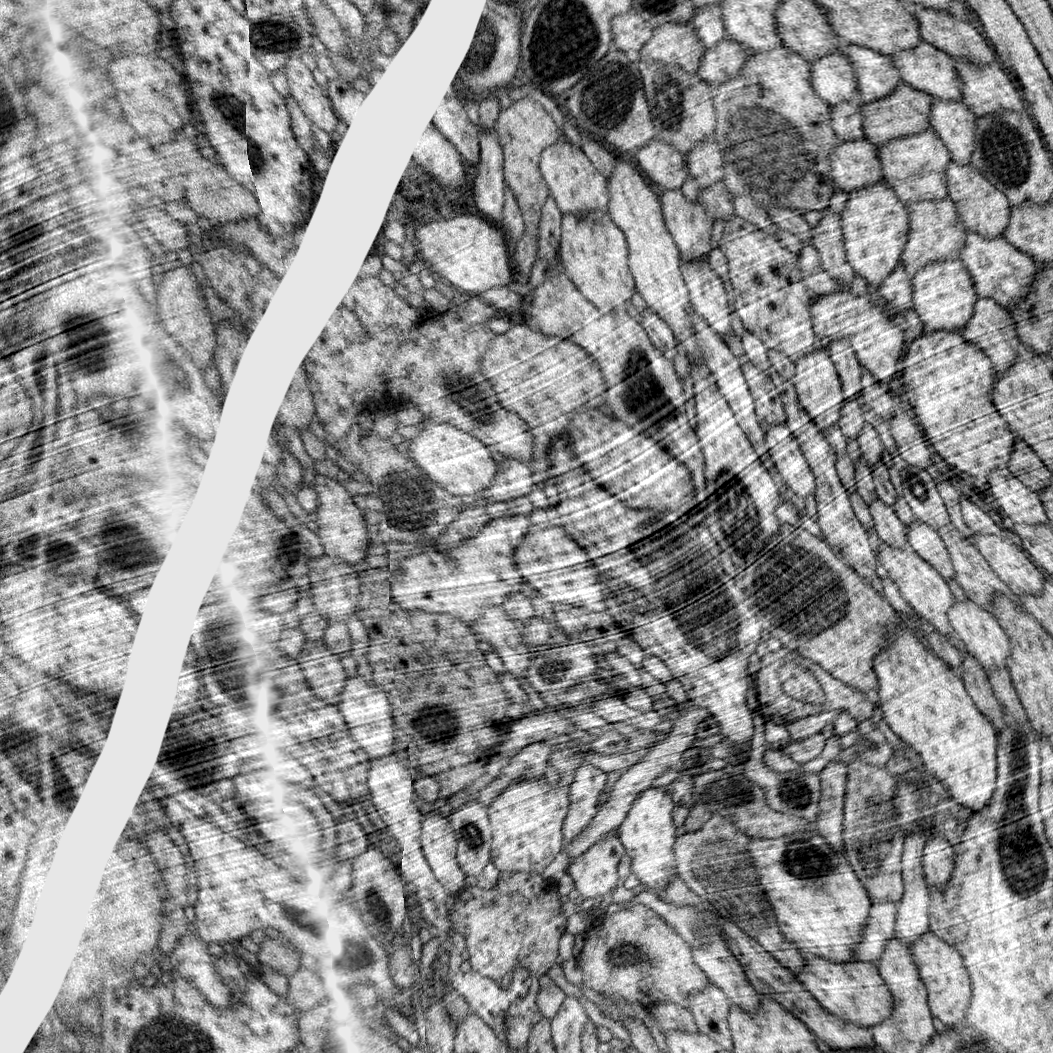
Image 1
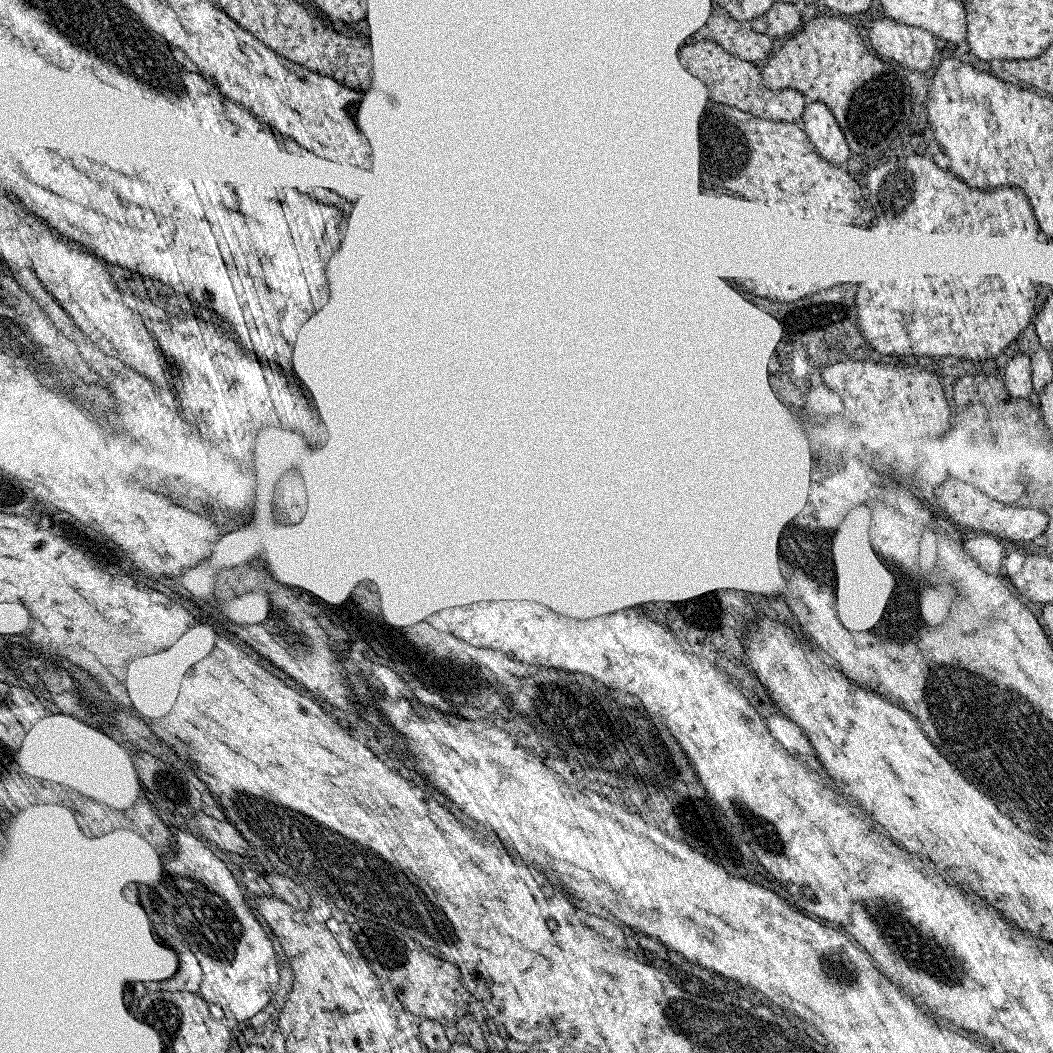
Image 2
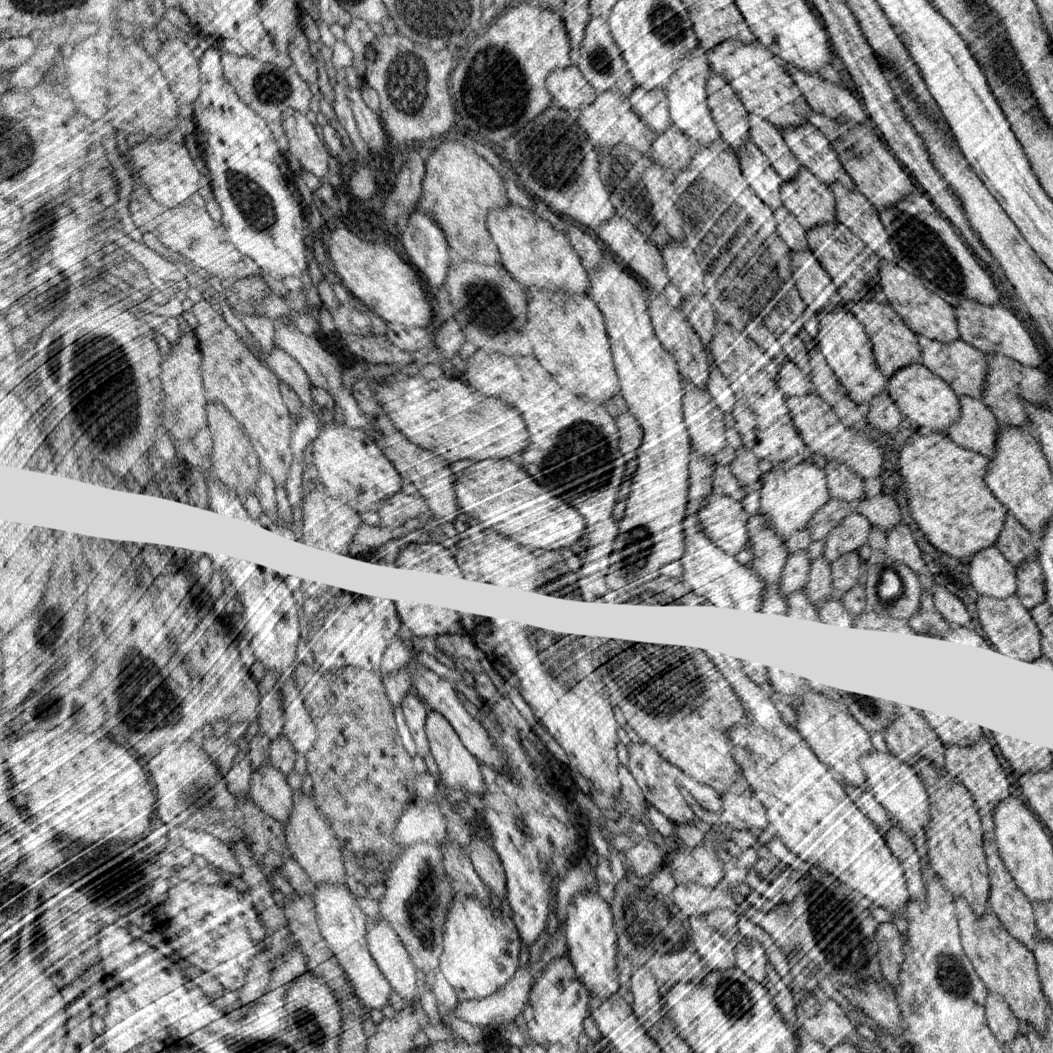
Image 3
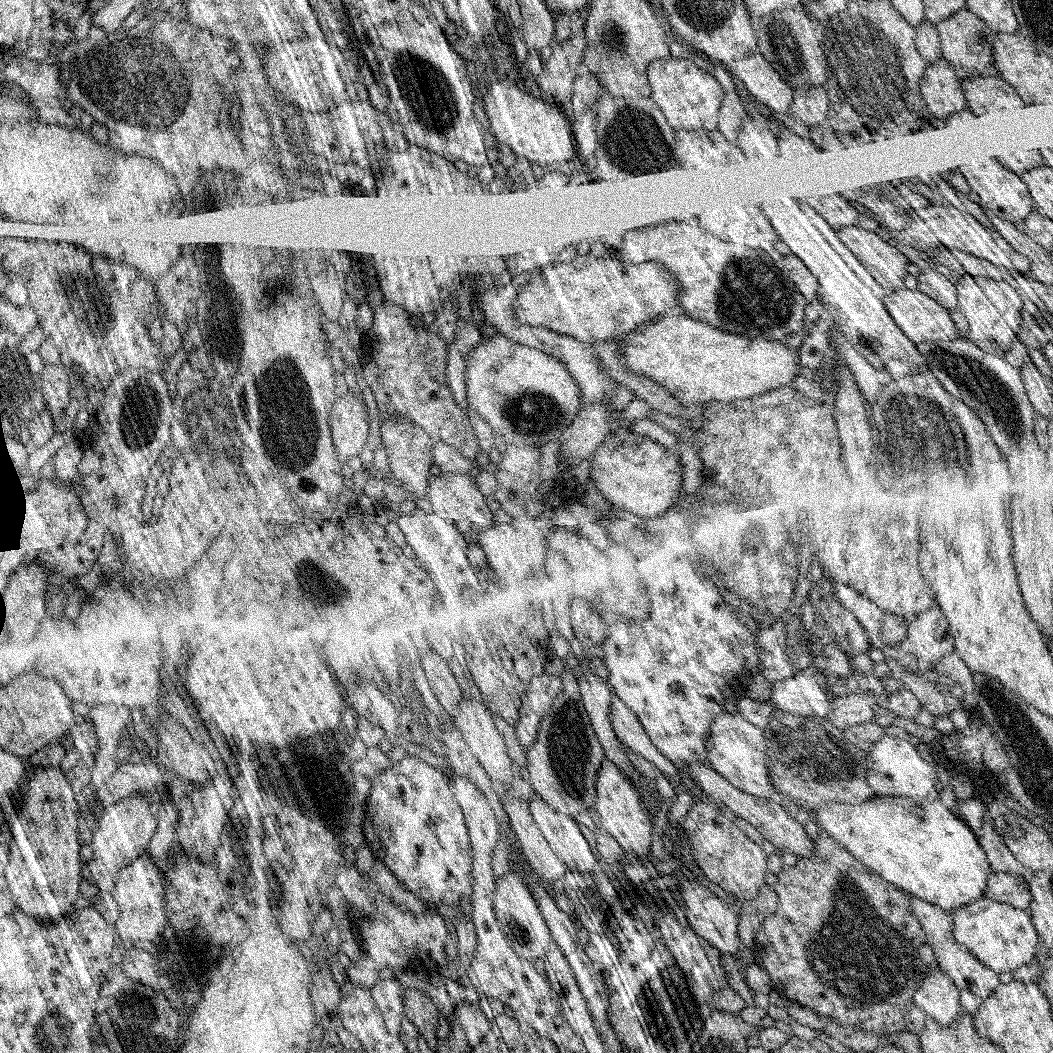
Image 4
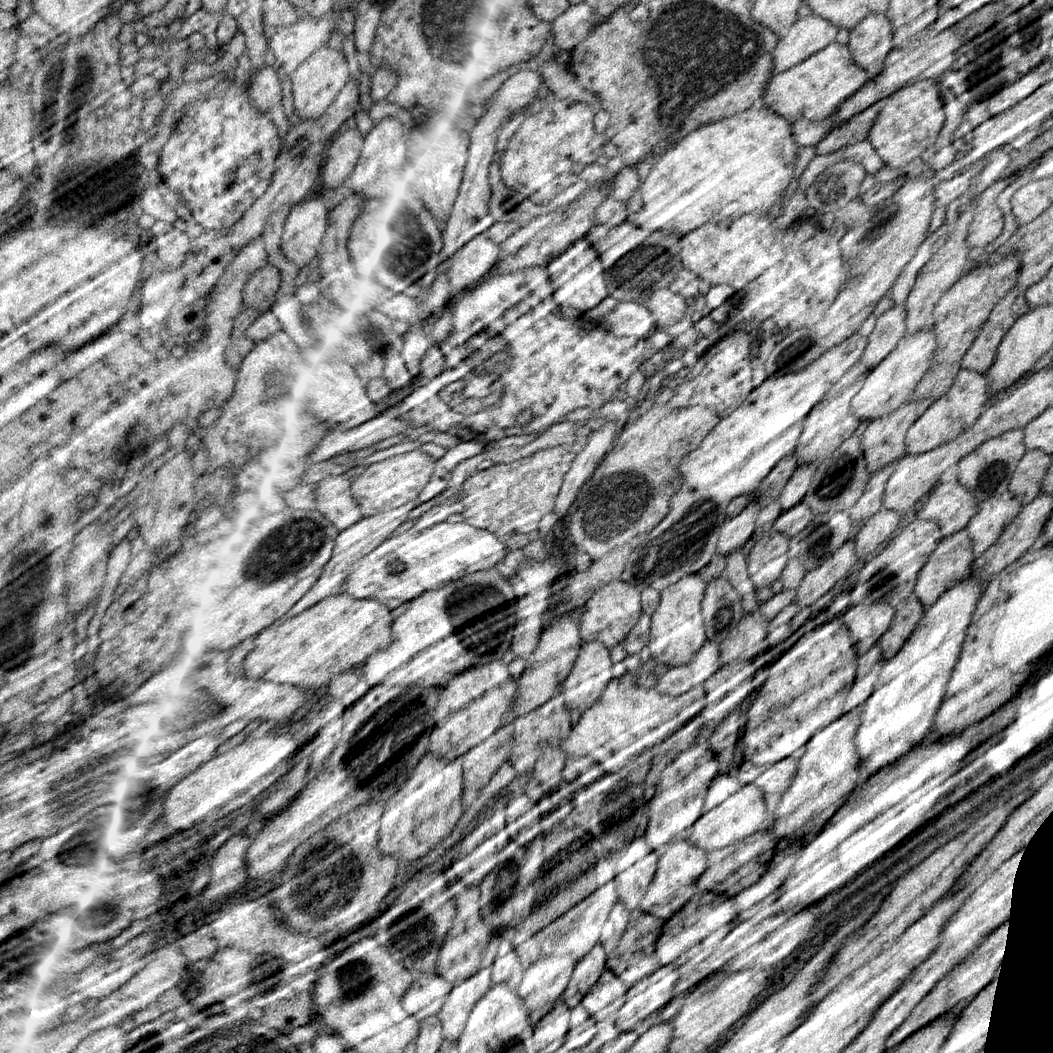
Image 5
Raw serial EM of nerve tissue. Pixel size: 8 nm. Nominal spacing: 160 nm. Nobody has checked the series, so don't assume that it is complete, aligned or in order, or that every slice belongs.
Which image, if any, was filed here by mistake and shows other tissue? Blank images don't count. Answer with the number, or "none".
2

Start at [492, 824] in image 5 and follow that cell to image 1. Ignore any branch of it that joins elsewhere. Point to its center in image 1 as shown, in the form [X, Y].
[658, 163]

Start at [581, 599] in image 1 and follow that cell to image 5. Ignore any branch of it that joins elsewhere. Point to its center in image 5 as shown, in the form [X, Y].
[392, 481]

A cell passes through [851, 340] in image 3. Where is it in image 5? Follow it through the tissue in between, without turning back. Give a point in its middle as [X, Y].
[677, 800]

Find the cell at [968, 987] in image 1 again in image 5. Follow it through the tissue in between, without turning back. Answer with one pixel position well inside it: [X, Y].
[908, 122]

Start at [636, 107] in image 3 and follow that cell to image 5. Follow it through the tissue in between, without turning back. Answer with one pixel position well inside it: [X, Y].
[507, 966]

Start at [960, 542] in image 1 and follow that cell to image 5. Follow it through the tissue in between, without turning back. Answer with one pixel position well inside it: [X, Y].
[883, 441]

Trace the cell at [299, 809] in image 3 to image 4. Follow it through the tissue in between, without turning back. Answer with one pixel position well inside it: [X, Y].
[474, 722]

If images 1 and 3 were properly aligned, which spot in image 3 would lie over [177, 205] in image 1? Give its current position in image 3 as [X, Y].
[191, 265]

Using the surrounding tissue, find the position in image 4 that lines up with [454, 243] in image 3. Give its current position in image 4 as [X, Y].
[616, 81]

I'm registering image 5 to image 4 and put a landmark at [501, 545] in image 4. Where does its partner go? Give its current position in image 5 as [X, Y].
[321, 425]

